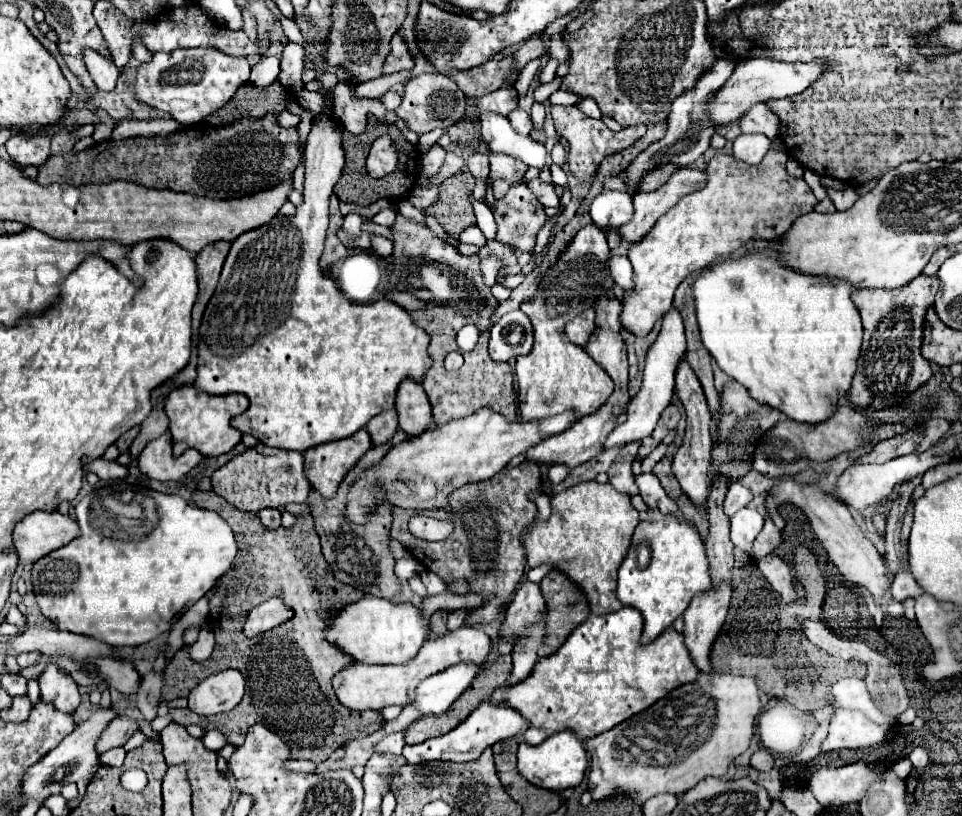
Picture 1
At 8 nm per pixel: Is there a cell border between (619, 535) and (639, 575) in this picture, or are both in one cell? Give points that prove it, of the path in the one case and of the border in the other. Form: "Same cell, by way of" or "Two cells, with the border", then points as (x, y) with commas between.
Two cells, with the border (624, 605), (616, 595), (618, 571), (629, 551), (633, 532), (637, 524), (639, 524), (639, 512)

